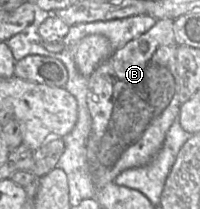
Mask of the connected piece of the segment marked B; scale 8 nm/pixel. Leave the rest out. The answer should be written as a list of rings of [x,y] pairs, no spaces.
[[[158,19],[147,32],[115,50],[90,75],[87,101],[92,127],[87,157],[97,191],[115,182],[123,171],[148,164],[162,148],[181,106],[177,48],[174,20]]]

